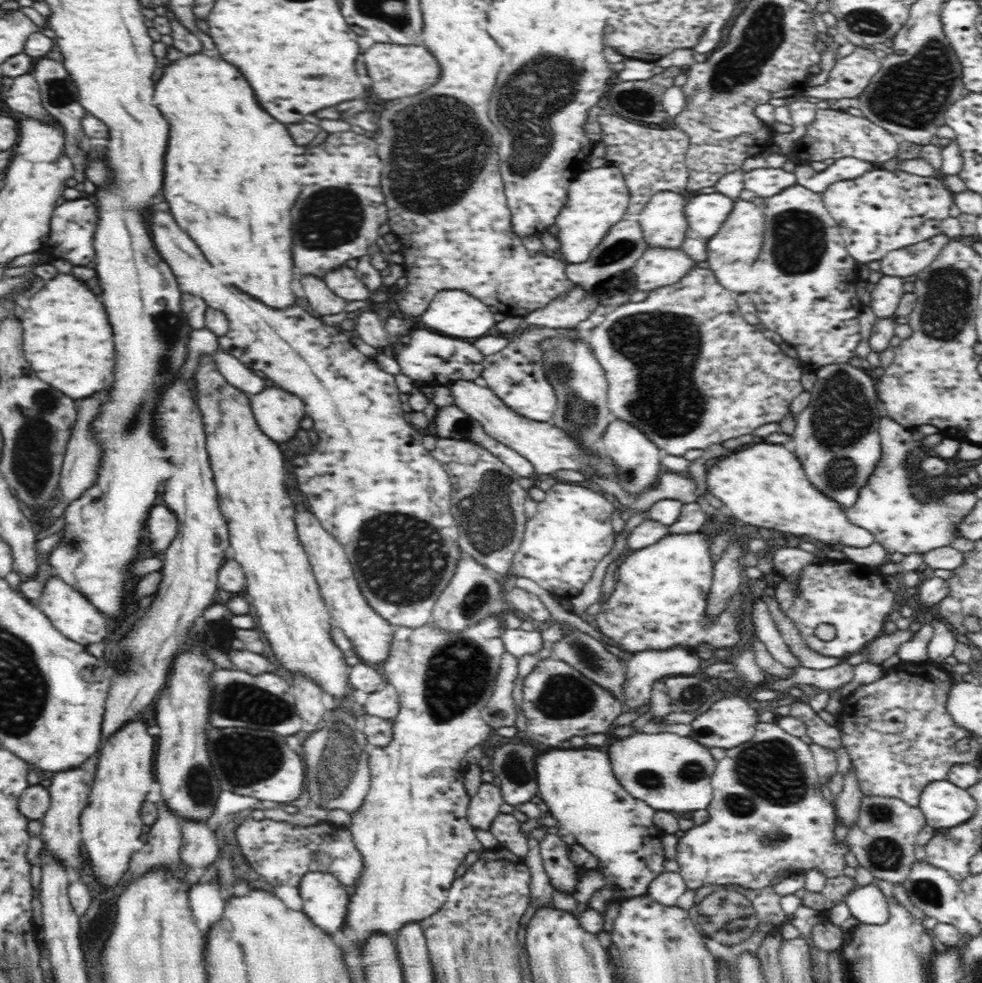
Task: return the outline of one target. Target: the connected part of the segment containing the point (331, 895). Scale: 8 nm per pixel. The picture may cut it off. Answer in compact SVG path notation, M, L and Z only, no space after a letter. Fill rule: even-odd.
M308 872L299 884L302 909L314 924L328 934L345 924L350 889L333 875Z

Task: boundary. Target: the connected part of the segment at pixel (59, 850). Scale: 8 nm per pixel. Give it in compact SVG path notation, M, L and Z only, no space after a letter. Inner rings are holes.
M100 747L86 762L81 766L71 768L68 771L58 771L57 775L52 776L50 782L52 788L47 786L50 796L52 796L52 806L48 809L46 817L41 821L44 824L44 838L46 838L46 844L54 850L54 854L62 856L62 860L68 864L68 866L74 866L76 870L80 868L82 864L82 832L80 826L80 818L83 809L87 806L87 801L90 798L89 793L94 782L94 774L98 770L98 756L100 753Z

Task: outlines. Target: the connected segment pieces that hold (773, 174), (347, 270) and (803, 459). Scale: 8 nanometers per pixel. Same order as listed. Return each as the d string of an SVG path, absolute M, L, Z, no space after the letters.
M758 168L749 172L744 172L744 188L752 190L756 196L768 198L784 187L792 186L797 182L796 175L786 172L783 168Z
M342 265L336 270L330 270L328 274L323 276L323 279L332 291L338 293L340 297L348 300L348 302L354 300L368 301L373 294L373 291L368 289L366 284L358 278L356 269L347 265Z
M849 363L843 364L830 364L826 366L820 367L815 372L815 379L813 382L814 388L812 388L810 393L810 403L809 406L806 407L802 412L798 414L796 417L796 424L794 427L793 437L788 444L788 448L792 448L794 450L794 454L799 459L800 464L802 464L803 471L806 472L806 478L810 479L811 483L814 483L814 486L818 487L818 490L822 491L822 494L830 496L830 498L834 499L834 502L838 500L838 504L840 506L844 506L844 508L852 507L854 502L856 502L858 491L860 488L864 487L866 483L868 483L869 476L873 475L874 468L877 467L878 460L881 457L881 438L879 435L879 420L880 416L880 402L878 402L878 392L877 392L877 384L876 378L872 373L866 372L861 368L856 368L856 366L852 366Z

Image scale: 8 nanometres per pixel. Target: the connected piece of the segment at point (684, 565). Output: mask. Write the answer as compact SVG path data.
M668 534L654 544L625 553L621 562L617 568L616 586L595 615L599 632L606 640L612 639L620 648L632 654L653 648L696 646L701 642L710 643L712 647L734 646L740 640L736 622L740 618L742 596L736 596L732 606L728 610L724 607L716 618L710 618L705 612L712 582L712 562L706 550L706 538L702 534Z

